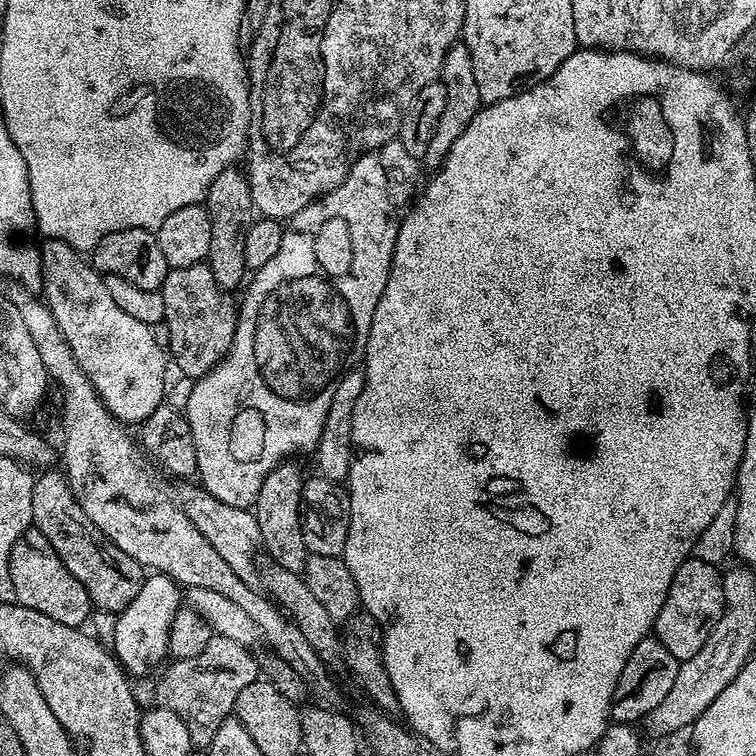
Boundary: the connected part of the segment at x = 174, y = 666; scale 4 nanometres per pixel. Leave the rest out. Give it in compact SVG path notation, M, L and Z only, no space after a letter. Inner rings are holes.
M214 634L210 642L206 642L202 654L172 660L169 665L156 684L155 703L166 710L174 710L174 714L182 718L193 745L211 745L222 722L233 715L238 694L258 678L255 655L245 645Z

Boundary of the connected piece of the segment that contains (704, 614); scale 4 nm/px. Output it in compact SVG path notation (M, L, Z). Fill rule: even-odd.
M689 558L678 566L674 578L670 582L670 590L666 594L666 602L662 602L662 610L658 610L654 635L657 640L674 654L678 661L694 658L702 646L706 646L706 638L714 630L714 626L724 613L724 581L717 565Z

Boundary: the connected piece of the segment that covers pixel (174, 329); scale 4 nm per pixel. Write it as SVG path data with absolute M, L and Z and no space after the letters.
M207 263L169 268L166 282L160 287L164 299L164 321L169 330L166 347L171 359L191 378L205 376L222 359L222 350L229 349L234 338L238 308L227 300L225 289L214 282Z

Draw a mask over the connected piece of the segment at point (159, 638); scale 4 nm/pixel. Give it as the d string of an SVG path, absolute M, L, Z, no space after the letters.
M152 574L141 583L134 602L115 617L116 629L112 632L111 647L125 673L148 672L160 659L165 659L172 619L181 607L182 588L172 577Z

